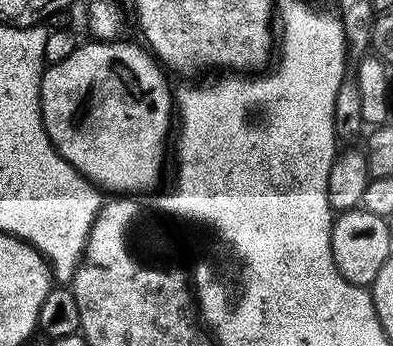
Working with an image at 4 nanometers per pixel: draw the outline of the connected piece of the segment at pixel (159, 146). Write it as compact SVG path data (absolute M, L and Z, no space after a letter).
M91 39L91 42L80 44L69 59L61 59L61 63L47 65L43 70L43 78L39 80L39 110L43 116L43 126L49 135L56 151L79 172L82 177L88 177L91 184L111 195L139 195L146 189L151 189L159 181L163 173L163 144L168 144L173 133L173 114L176 112L173 89L167 86L167 77L162 73L160 62L142 44L130 45L124 39L100 41Z

